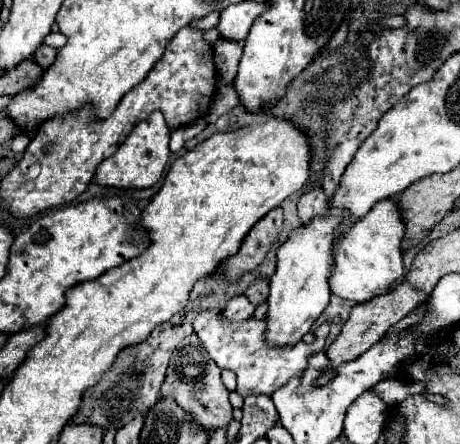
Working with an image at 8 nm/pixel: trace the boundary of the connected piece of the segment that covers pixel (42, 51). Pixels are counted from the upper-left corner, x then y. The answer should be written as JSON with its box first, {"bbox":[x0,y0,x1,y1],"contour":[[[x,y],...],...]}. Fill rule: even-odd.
{"bbox":[34,45,56,69],"contour":[[[42,45],[34,55],[34,63],[38,63],[42,69],[48,69],[48,65],[52,65],[54,59],[56,59],[56,51],[48,45]]]}

